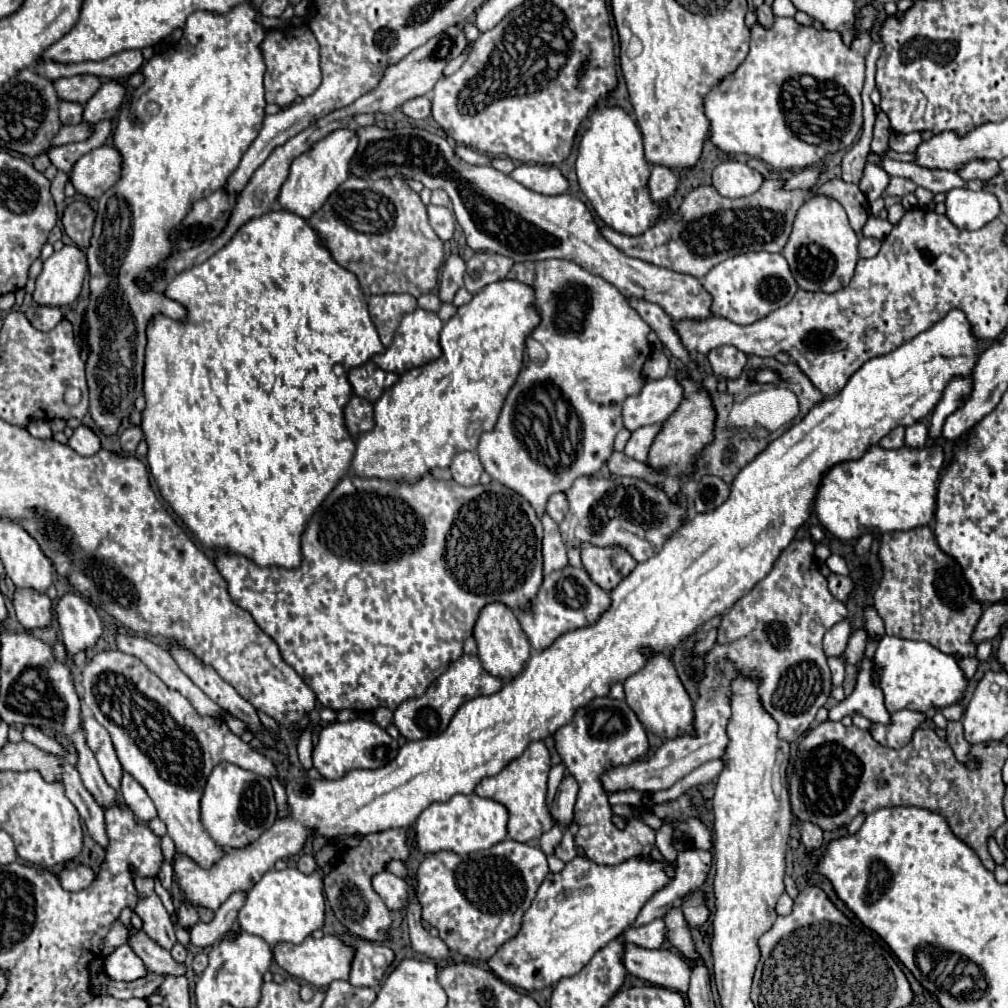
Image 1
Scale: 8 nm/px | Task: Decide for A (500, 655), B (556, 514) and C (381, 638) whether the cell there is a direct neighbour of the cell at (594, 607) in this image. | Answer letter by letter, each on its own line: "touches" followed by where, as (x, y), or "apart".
A: touches (522, 628)
B: apart
C: touches (534, 599)

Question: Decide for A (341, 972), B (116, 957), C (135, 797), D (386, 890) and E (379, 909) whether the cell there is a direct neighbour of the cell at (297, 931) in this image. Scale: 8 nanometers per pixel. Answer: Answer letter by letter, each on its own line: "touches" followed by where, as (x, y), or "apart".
A: touches (291, 942)
B: apart
C: apart
D: apart
E: touches (322, 883)

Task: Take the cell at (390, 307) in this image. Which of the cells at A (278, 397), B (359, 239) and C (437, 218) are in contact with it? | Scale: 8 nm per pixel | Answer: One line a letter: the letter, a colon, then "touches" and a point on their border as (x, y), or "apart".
A: touches (374, 323)
B: touches (395, 293)
C: apart

